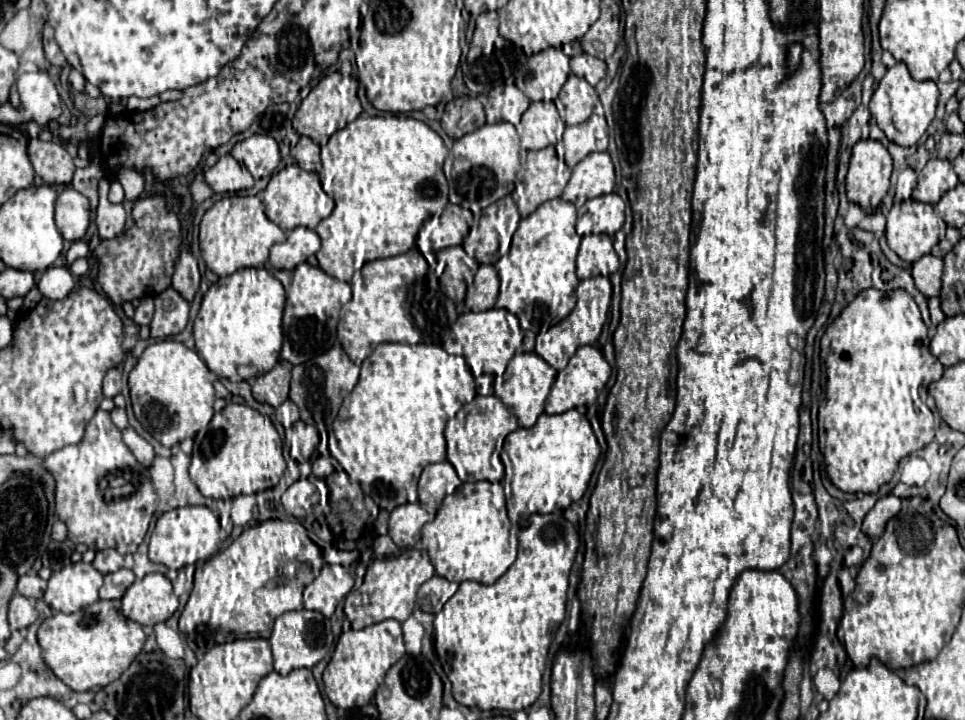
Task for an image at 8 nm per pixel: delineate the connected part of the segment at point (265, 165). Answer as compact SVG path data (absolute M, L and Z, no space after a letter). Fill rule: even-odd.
M252 135L238 142L231 155L252 173L254 179L260 179L266 173L272 173L280 163L278 143L270 135Z

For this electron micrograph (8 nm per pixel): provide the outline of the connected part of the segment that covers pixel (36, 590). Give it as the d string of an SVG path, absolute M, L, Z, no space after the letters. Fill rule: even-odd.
M22 575L18 579L18 593L24 597L34 597L40 599L44 595L46 581L40 579L38 575Z

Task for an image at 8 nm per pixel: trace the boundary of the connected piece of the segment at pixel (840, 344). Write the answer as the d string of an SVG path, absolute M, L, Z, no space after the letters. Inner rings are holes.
M866 289L830 323L820 341L826 367L825 402L818 413L820 451L832 483L846 493L876 493L897 471L902 457L920 451L935 437L934 417L926 405L930 381L938 381L944 367L930 352L928 329L914 299L904 291Z

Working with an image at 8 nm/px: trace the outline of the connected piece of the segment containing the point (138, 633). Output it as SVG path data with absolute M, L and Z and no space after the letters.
M96 601L70 615L54 613L38 629L38 643L46 665L74 691L98 691L116 681L138 657L144 641L142 625L124 619L120 601Z

